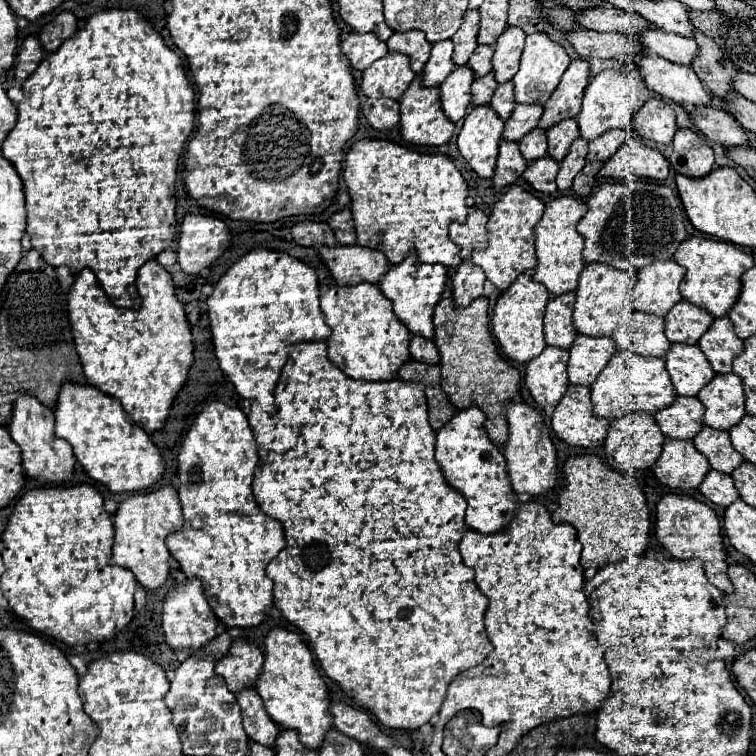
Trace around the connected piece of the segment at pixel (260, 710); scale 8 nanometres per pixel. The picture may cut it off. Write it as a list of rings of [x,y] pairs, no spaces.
[[[242,688],[238,690],[236,700],[242,710],[242,724],[248,738],[272,748],[274,738],[278,736],[278,724],[266,714],[262,698],[258,698],[258,692],[252,688]]]

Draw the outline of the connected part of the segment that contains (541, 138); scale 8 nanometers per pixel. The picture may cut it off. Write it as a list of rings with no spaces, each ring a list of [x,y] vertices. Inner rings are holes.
[[[536,128],[532,132],[528,132],[520,142],[520,152],[526,160],[536,160],[536,158],[542,158],[548,150],[548,144],[546,144],[546,134],[542,128]]]

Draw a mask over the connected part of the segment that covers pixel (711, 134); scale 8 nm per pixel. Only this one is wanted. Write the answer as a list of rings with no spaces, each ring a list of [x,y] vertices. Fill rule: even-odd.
[[[698,106],[696,110],[692,110],[692,118],[704,136],[722,144],[724,148],[750,146],[748,132],[736,122],[734,116],[730,116],[724,110],[716,110],[710,106]]]

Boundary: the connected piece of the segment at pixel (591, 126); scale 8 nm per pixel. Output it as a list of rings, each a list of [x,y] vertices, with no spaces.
[[[602,70],[600,74],[596,74],[592,78],[588,88],[584,90],[582,110],[576,118],[576,122],[580,126],[580,136],[594,140],[600,134],[604,134],[606,130],[630,128],[630,120],[636,114],[636,110],[652,96],[654,96],[654,92],[646,90],[644,78],[638,70]]]

